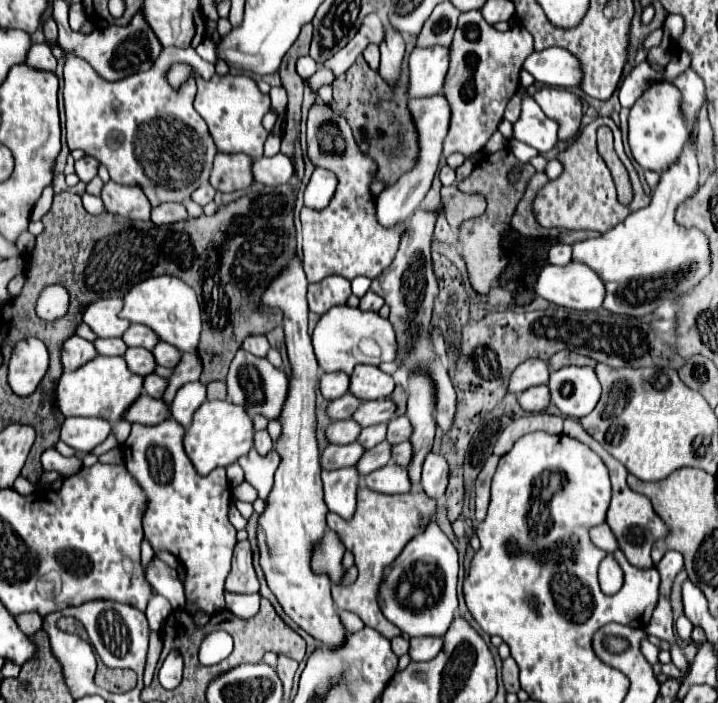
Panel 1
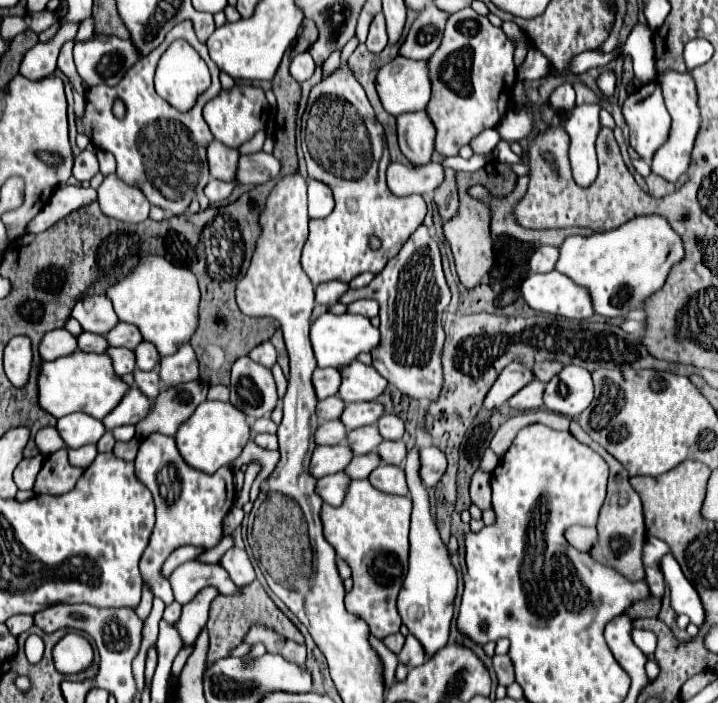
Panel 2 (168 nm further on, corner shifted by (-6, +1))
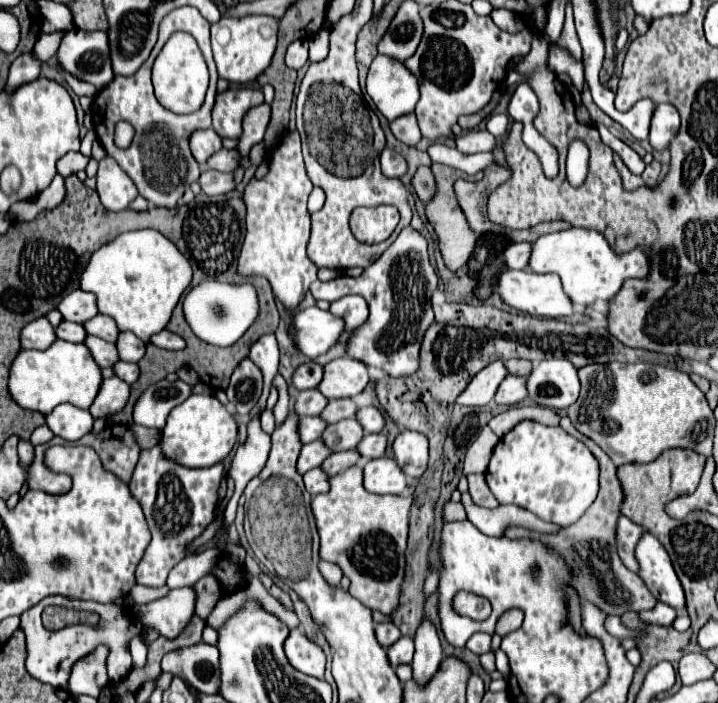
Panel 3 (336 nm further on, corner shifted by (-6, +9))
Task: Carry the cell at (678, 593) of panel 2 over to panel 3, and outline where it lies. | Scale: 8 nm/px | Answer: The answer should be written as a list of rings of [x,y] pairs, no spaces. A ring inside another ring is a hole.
[[[648,531],[642,533],[634,557],[638,561],[638,575],[650,589],[650,593],[656,597],[656,601],[662,601],[670,607],[674,607],[678,613],[684,613],[684,593],[682,585],[672,569],[672,563],[668,561],[668,555],[664,553],[664,547],[660,541],[656,541],[654,535]]]

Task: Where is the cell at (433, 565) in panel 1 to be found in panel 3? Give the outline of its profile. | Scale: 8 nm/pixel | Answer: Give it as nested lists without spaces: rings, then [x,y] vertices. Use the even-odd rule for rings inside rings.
[[[428,619],[422,621],[414,643],[416,643],[416,653],[412,659],[412,679],[418,685],[426,685],[438,673],[440,663],[444,659],[438,633]]]

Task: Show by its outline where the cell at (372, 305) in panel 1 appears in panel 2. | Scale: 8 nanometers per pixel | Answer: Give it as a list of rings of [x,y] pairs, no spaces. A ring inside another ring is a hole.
[[[360,299],[360,301],[354,301],[352,305],[348,305],[348,311],[352,313],[362,313],[364,317],[372,319],[378,315],[378,301],[376,299]]]

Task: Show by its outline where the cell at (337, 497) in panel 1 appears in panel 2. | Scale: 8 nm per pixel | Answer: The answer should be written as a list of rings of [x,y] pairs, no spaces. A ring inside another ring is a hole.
[[[340,471],[340,473],[318,479],[316,487],[318,487],[318,493],[324,499],[324,503],[328,503],[332,507],[340,507],[346,499],[348,485],[350,485],[350,477],[344,471]]]

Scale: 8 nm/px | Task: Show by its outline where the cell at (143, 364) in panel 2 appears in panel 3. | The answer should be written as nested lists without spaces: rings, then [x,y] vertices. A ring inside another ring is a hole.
[[[118,333],[116,339],[116,351],[118,351],[118,359],[120,361],[130,361],[130,363],[138,363],[146,351],[146,343],[140,341],[136,335],[132,333]]]

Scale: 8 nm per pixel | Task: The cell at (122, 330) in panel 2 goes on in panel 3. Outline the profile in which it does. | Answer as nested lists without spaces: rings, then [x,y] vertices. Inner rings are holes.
[[[96,315],[96,317],[92,317],[92,319],[88,319],[86,323],[82,323],[84,325],[84,331],[86,331],[86,335],[96,335],[96,337],[100,337],[100,339],[104,339],[104,341],[110,341],[110,343],[114,343],[116,341],[116,323],[110,319],[110,317],[104,317],[104,315]]]

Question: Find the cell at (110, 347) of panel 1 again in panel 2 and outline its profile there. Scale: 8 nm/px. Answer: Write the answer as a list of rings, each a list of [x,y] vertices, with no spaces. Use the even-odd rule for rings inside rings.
[[[82,333],[78,337],[78,349],[86,351],[86,353],[106,353],[108,349],[108,341],[104,335],[96,335],[96,333]]]

